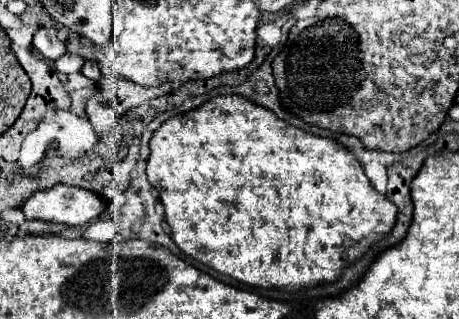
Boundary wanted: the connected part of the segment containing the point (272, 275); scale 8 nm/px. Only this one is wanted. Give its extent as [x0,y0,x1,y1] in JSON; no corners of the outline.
[147,96,397,292]

